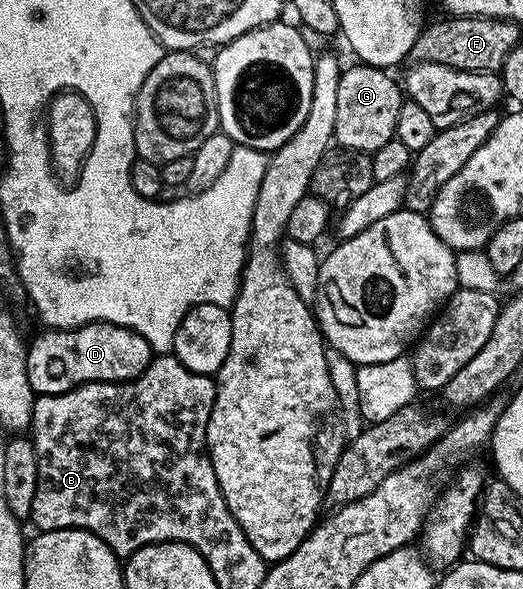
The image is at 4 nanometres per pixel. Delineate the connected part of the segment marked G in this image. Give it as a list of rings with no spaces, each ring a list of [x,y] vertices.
[[[355,65],[343,72],[338,81],[335,142],[353,153],[371,153],[382,149],[396,134],[400,106],[406,102],[401,84],[391,79],[387,70]]]

